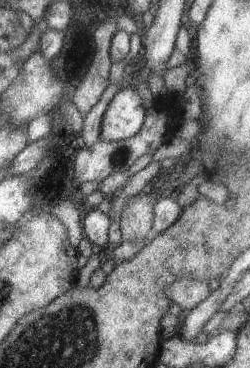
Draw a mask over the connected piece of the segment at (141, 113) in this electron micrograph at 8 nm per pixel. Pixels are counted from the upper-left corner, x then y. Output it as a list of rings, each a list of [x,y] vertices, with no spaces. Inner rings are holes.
[[[126,83],[114,95],[100,125],[100,140],[116,142],[133,137],[140,131],[146,117],[140,93]]]

